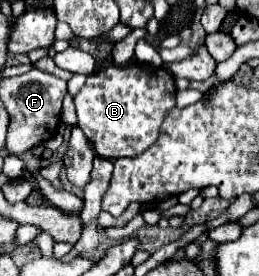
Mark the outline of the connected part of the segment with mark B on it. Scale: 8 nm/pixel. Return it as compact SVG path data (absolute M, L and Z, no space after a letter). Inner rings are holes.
M129 62L127 66L99 66L87 76L85 86L75 96L79 128L85 132L97 156L115 160L145 152L159 136L159 128L175 106L175 78L163 66Z

